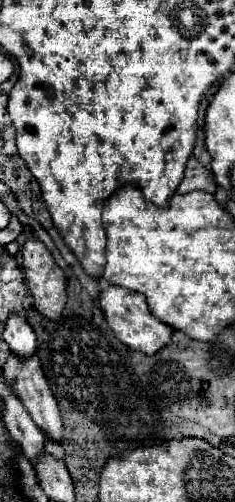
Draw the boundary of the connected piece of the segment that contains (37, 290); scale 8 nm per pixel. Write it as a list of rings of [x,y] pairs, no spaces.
[[[27,237],[21,247],[21,257],[35,309],[49,319],[57,319],[67,301],[63,269],[55,263],[51,251],[37,237]]]

